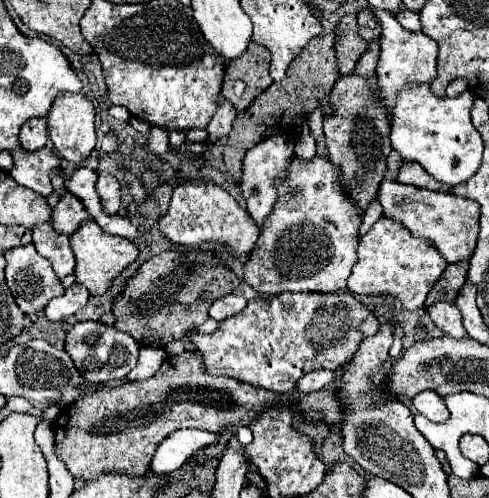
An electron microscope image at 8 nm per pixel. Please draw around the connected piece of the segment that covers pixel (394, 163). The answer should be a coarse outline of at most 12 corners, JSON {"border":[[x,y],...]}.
{"border":[[396,151],[388,157],[388,175],[390,179],[396,179],[402,157]]}

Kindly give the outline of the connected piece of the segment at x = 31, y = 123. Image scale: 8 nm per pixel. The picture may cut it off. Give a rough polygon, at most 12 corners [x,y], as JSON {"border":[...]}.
{"border":[[28,119],[20,129],[20,145],[36,151],[46,145],[46,119]]}

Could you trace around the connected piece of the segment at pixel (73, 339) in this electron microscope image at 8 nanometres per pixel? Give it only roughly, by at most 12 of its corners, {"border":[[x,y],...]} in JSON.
{"border":[[100,321],[66,335],[66,353],[84,381],[124,379],[136,341]]}

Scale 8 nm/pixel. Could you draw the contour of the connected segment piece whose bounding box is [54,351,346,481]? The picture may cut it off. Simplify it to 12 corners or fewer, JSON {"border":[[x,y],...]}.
{"border":[[200,355],[100,389],[54,421],[74,479],[136,477],[178,429],[250,427],[270,405],[342,427],[338,391],[208,377]]}

